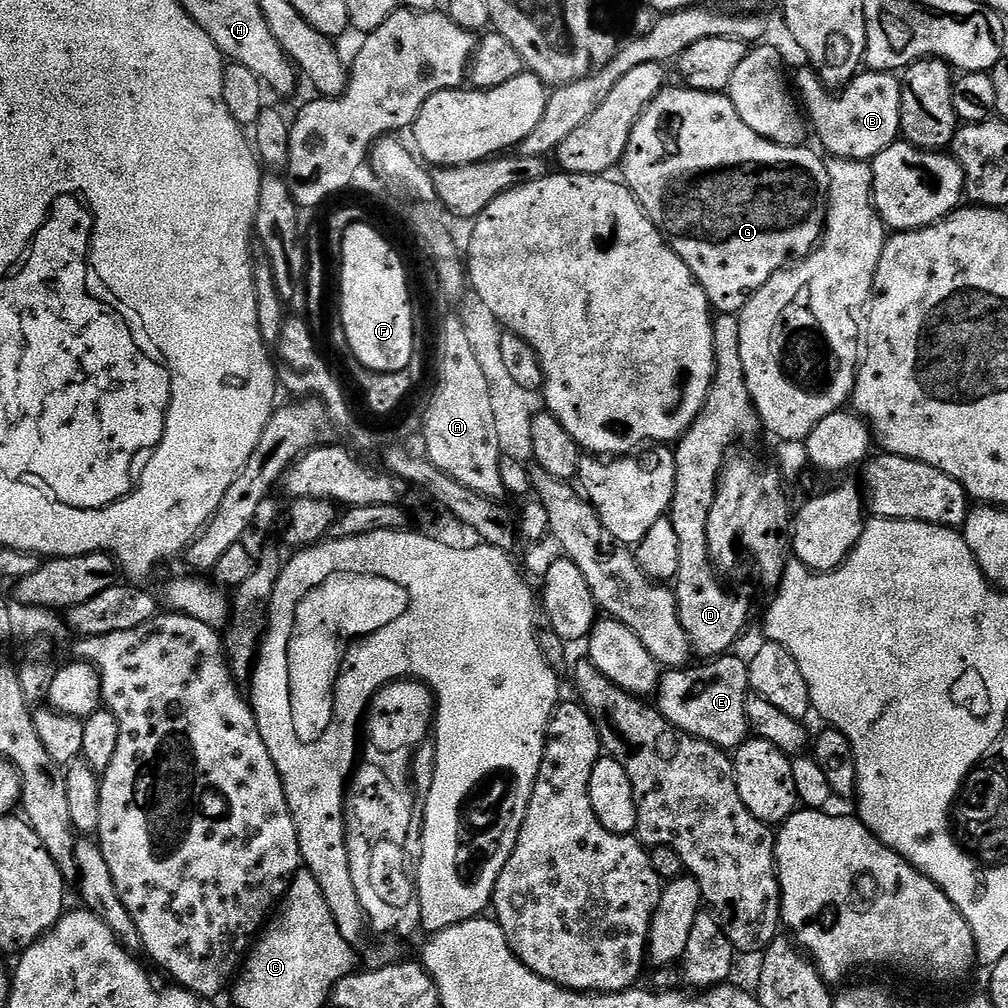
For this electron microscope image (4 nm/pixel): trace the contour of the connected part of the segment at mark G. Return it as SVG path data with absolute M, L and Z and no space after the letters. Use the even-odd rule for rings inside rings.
M665 86L654 98L654 102L650 102L648 109L638 118L638 122L634 122L634 130L630 130L630 142L626 142L624 158L618 168L619 171L624 171L622 182L634 194L650 222L654 222L654 226L664 235L664 239L678 254L678 258L682 258L682 262L690 266L694 278L706 294L709 305L717 313L736 314L763 284L770 282L774 273L781 272L797 258L809 256L816 249L821 236L824 235L824 220L828 217L828 169L825 161L820 161L808 146L787 148L750 130L750 126L746 126L746 122L738 118L734 102L724 92L699 92L687 86L679 87Z

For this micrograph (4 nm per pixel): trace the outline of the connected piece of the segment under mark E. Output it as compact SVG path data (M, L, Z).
M725 654L701 664L704 665L663 671L654 694L655 707L668 724L674 725L680 732L689 733L697 740L710 741L718 748L735 750L749 735L748 663L744 658L736 657L736 654Z

